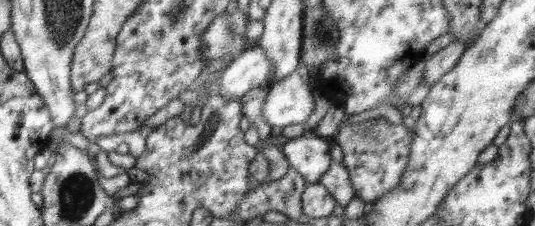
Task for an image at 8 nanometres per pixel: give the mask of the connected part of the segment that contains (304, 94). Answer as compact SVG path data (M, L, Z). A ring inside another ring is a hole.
M301 66L292 75L268 87L262 118L271 128L279 130L307 121L314 110L313 88Z

